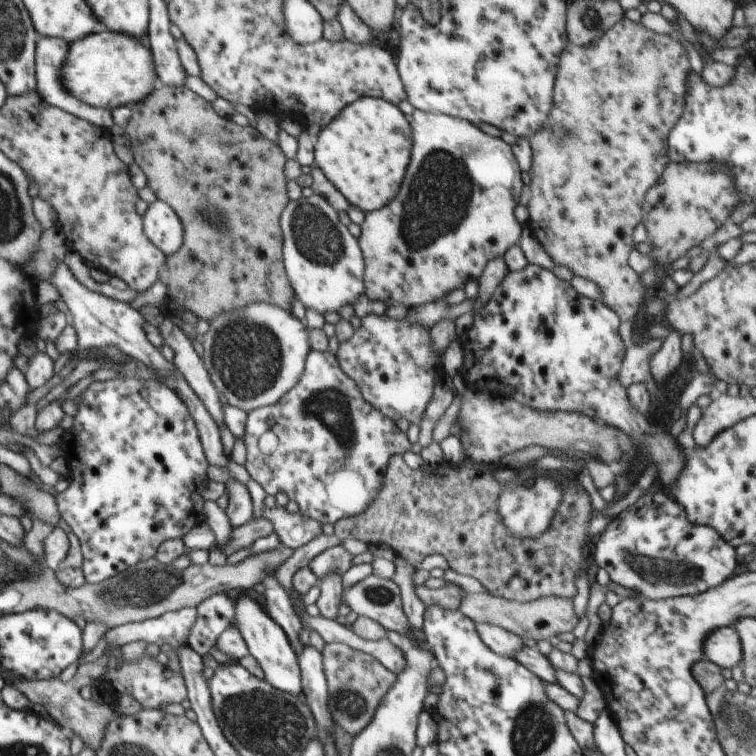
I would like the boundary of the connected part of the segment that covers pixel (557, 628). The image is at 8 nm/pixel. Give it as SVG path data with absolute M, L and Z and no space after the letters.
M481 592L480 594L465 593L460 606L458 606L458 610L475 624L487 623L500 626L500 628L504 628L504 630L508 630L508 632L516 634L522 639L532 638L536 642L538 640L555 641L556 634L572 633L579 623L579 618L574 608L570 598L550 596L521 603L494 596L488 592Z

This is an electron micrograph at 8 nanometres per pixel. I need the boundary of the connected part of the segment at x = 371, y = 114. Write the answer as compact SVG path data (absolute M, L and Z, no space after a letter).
M358 98L316 136L315 165L353 207L365 214L378 210L396 198L406 174L412 150L409 122L397 106L382 98Z

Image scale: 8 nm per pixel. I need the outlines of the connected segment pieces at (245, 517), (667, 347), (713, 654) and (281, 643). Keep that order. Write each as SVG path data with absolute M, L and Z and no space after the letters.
M230 478L225 484L225 491L230 499L225 510L230 526L235 529L248 524L253 518L253 504L246 484Z
M675 329L670 330L662 342L662 348L652 356L649 368L656 383L664 384L682 366L684 354L681 341L681 335Z
M723 627L710 632L702 646L704 658L716 664L720 669L740 666L743 661L743 650L732 627Z
M245 592L235 594L235 600L236 618L234 625L242 634L249 655L262 668L264 679L272 688L286 692L290 696L298 696L302 692L301 672L297 662L297 654L284 634L284 630L266 614L258 602L252 600Z

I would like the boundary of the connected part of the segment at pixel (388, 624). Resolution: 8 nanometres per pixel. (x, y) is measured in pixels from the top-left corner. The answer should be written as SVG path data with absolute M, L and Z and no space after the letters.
M368 576L354 586L342 588L340 602L358 617L370 618L387 631L410 634L408 618L402 608L401 591L392 579Z

